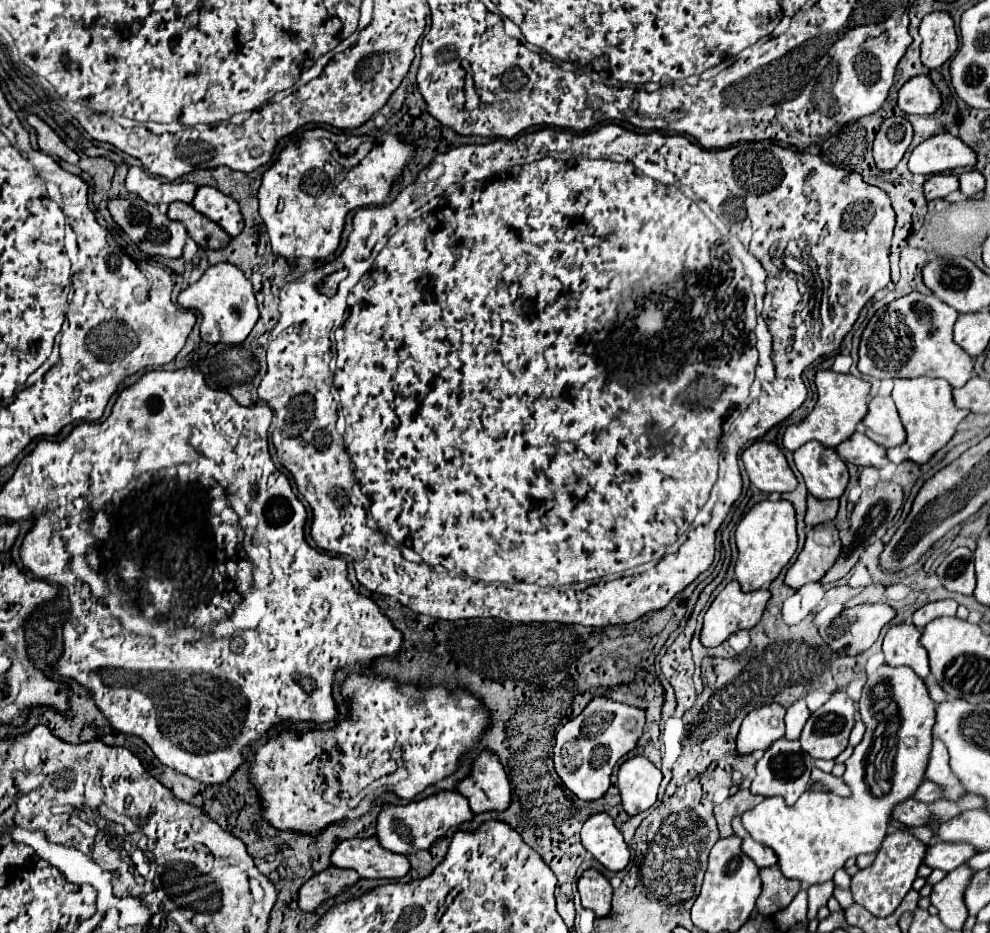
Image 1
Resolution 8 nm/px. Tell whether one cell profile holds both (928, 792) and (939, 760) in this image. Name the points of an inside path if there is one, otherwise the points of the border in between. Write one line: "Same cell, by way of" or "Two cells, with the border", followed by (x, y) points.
Two cells, with the border (926, 779), (933, 782), (933, 784), (937, 784), (937, 786), (940, 786), (944, 790), (943, 798)

